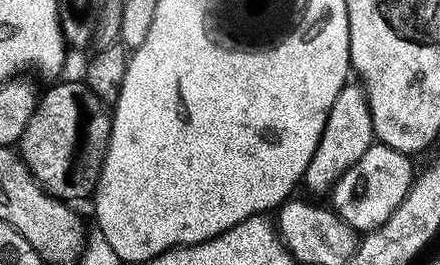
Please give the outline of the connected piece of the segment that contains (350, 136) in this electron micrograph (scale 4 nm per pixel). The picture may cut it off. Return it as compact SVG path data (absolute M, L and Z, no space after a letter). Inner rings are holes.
M347 83L341 88L339 95L335 95L335 103L331 103L331 111L327 115L323 135L319 135L315 155L311 155L311 163L307 163L303 178L304 188L309 188L313 193L328 194L333 184L355 163L359 163L359 159L363 159L363 155L373 144L375 138L371 107L365 98L365 91L360 84Z

